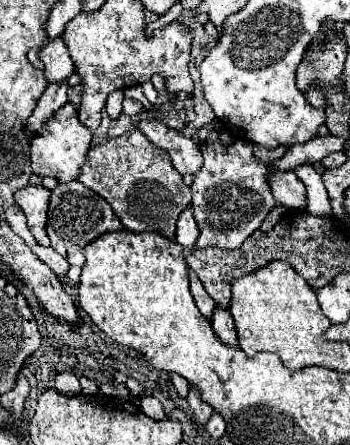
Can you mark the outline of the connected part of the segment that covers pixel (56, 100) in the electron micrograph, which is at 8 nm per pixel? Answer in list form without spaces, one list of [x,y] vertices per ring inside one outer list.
[[[60,81],[60,83],[52,83],[40,97],[34,113],[30,115],[26,127],[34,133],[36,129],[40,129],[44,123],[46,123],[46,117],[50,117],[50,113],[56,113],[56,109],[60,109],[68,97],[66,97],[66,89],[68,89],[68,83],[66,81]]]

